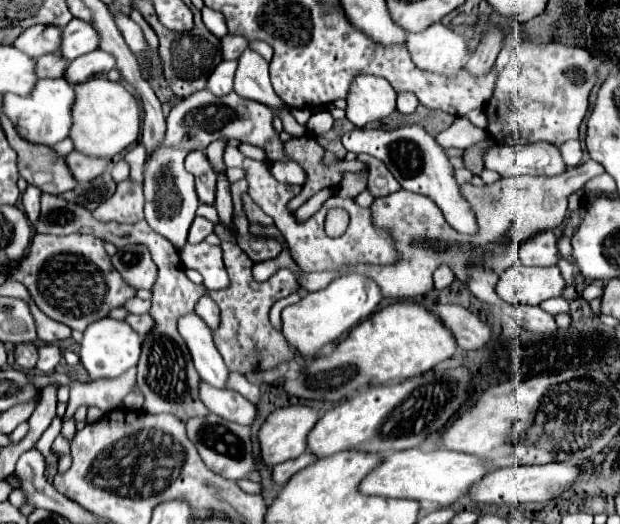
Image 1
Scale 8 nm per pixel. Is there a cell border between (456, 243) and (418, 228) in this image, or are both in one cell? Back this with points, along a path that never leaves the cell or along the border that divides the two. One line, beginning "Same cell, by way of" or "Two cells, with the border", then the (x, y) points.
Same cell, by way of (430, 243)

